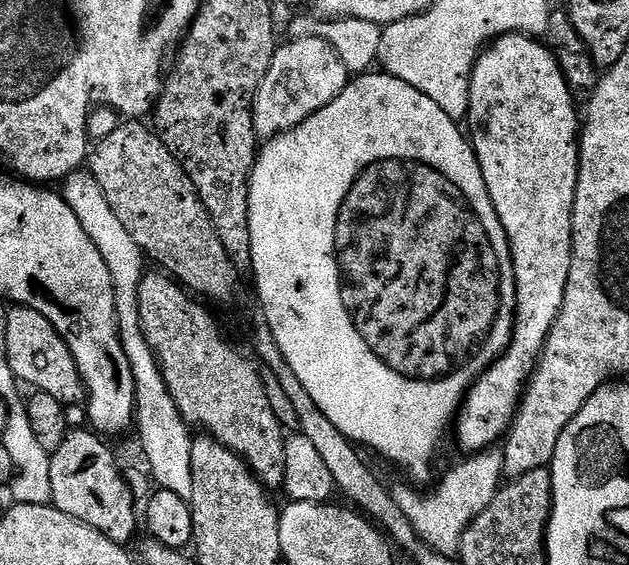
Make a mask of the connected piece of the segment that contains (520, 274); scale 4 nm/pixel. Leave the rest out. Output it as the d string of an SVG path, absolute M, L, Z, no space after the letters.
M505 34L490 43L475 60L475 66L471 69L471 87L469 88L469 108L465 119L466 129L469 131L469 141L475 150L475 159L479 162L481 176L485 180L485 188L493 200L493 208L501 220L501 228L505 230L507 243L511 246L511 259L513 260L513 272L515 273L515 327L511 333L511 343L506 350L491 363L490 368L475 380L467 391L453 422L453 434L459 437L459 446L467 450L468 455L476 455L480 451L490 450L495 442L504 437L511 428L511 422L515 413L519 410L519 401L523 398L523 391L535 372L535 366L543 354L543 345L547 343L549 332L559 315L561 304L565 300L565 288L569 280L569 268L571 267L571 229L573 228L573 204L577 192L577 176L579 175L579 136L581 133L581 114L575 111L575 98L565 76L559 67L559 61L551 55L551 51L538 37L529 34Z

